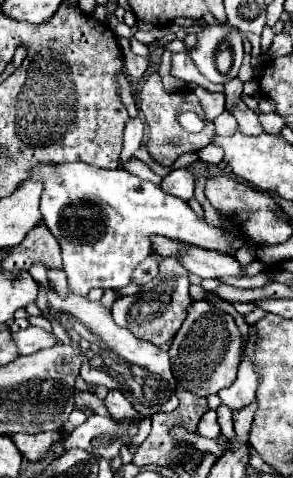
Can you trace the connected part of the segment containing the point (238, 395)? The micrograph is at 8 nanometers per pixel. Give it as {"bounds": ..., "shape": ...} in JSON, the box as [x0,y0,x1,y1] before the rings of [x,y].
{"bounds":[218,328,258,410],"shape":[[[250,328],[250,342],[246,348],[246,356],[238,366],[238,376],[234,380],[232,386],[224,388],[218,392],[220,400],[230,408],[230,410],[240,410],[246,408],[248,404],[254,402],[254,394],[258,388],[258,376],[256,376],[256,368],[252,368],[252,352],[254,352],[254,328]]]}

